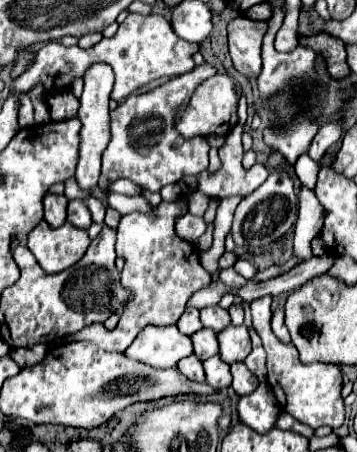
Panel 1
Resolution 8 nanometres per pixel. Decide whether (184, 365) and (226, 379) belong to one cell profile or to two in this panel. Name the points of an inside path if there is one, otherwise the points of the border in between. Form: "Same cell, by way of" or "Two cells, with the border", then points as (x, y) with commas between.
Two cells, with the border (203, 362), (203, 368), (205, 371), (205, 382)

